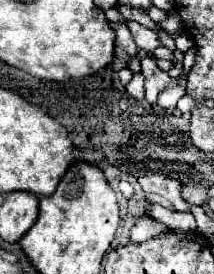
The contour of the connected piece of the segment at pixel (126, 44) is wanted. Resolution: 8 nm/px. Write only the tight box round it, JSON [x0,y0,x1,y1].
[110,22,141,73]

